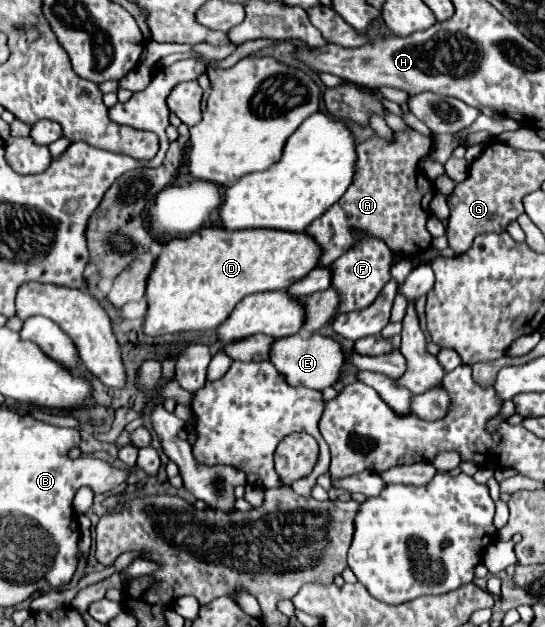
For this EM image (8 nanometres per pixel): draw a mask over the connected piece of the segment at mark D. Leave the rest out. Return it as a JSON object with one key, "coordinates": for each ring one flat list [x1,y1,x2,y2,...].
{"coordinates":[[204,227,196,231,196,235,190,237,180,237,180,239,170,239,164,245,164,251,156,259,156,267,148,277,148,289,146,289,146,299,148,299,148,313,144,321,144,333,146,335,164,335,164,333,178,333,178,331,208,331,216,329,224,319,228,319,228,313,246,297,252,293,262,293,262,291,280,291,288,289,292,283,300,281,304,275,308,275,316,265,320,263,320,245,310,237,310,235,284,235,284,231,228,231,222,227]]}

